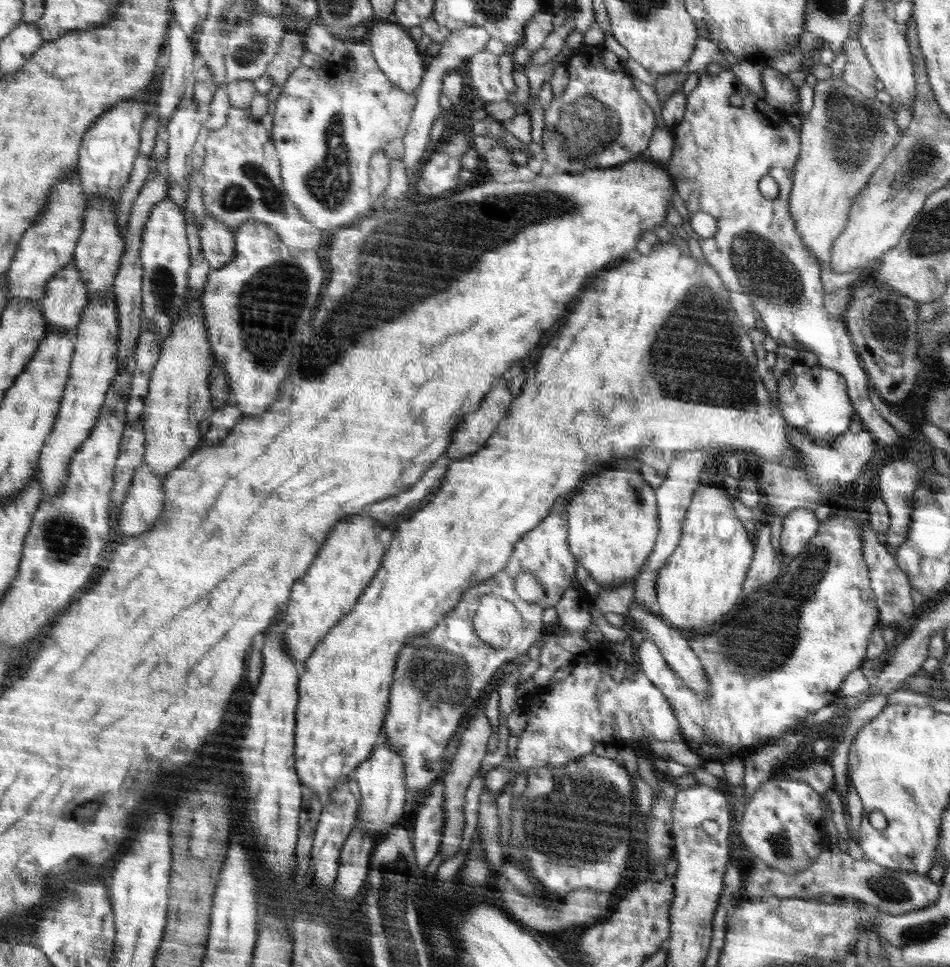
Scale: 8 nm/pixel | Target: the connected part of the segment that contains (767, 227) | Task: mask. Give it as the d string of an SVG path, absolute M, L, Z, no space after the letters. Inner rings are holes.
M705 69L698 70L696 73L699 74L699 79L695 84L694 90L692 90L692 92L687 96L684 118L677 126L674 126L674 152L672 152L672 157L667 164L667 168L669 169L670 174L674 174L674 179L678 179L678 183L681 184L681 189L678 190L678 196L684 200L686 210L691 214L696 212L706 212L716 219L717 231L714 236L706 239L703 237L698 238L702 254L706 257L707 263L711 264L714 267L714 270L717 270L717 273L720 275L722 282L725 283L725 287L728 290L750 296L752 305L754 305L755 309L760 313L759 317L766 325L766 332L768 332L768 334L777 341L778 345L786 345L798 350L802 349L812 351L817 355L820 365L826 368L831 368L832 370L837 370L838 373L848 380L849 389L851 390L849 392L849 396L857 407L862 428L869 430L873 434L873 438L876 438L877 443L885 445L889 450L889 453L892 452L893 458L898 455L903 455L911 449L914 450L914 448L908 445L905 441L900 444L900 439L902 439L901 435L896 431L896 429L894 429L894 427L892 427L892 425L890 425L890 423L888 423L888 421L886 421L886 419L882 417L880 413L878 413L878 411L876 411L876 409L874 409L873 404L870 402L870 380L868 375L864 374L864 370L862 370L862 366L860 366L861 360L858 360L858 356L854 354L854 348L850 348L850 346L855 345L852 344L853 338L850 338L850 336L846 334L846 330L842 328L842 324L840 324L840 326L834 326L834 322L836 322L836 320L826 312L824 305L825 291L820 281L820 263L816 258L814 258L814 256L810 256L810 252L806 250L805 244L802 242L801 234L797 231L797 227L795 226L795 220L790 214L789 194L792 193L793 177L796 172L796 164L801 153L801 136L798 135L799 130L792 128L792 126L787 123L785 114L781 113L780 110L775 110L766 103L764 99L755 95L731 70L723 70L717 75L708 74L705 72ZM732 94L738 94L738 96L742 97L742 107L730 106L728 98L730 98ZM764 176L769 176L778 183L780 193L774 199L767 200L759 190L759 182Z

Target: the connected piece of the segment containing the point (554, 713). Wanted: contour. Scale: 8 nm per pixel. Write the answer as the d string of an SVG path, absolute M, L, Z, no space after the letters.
M600 646L592 647L592 650L577 656L573 662L574 673L565 680L556 682L540 694L533 695L530 703L527 704L528 720L524 731L519 736L518 748L516 750L516 764L508 757L498 765L488 771L485 776L485 787L488 792L494 794L495 798L502 792L508 782L514 782L516 770L520 772L530 772L536 768L556 768L568 765L572 758L580 758L589 755L598 743L616 743L623 745L633 745L634 742L654 740L686 742L685 732L682 732L680 721L675 715L672 703L665 697L665 693L639 669L636 676L630 676L630 671L634 670L634 665L639 665L632 660L626 662L622 654L613 653L611 650Z

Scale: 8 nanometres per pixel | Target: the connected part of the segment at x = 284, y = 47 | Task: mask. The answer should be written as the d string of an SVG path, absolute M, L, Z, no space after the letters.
M286 30L276 56L268 65L266 72L274 85L282 86L287 81L292 71L301 65L305 51L304 37L295 31Z

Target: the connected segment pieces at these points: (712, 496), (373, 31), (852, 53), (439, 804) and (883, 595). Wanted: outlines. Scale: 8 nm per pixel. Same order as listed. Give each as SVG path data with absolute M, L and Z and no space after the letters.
M714 484L698 488L687 508L685 519L682 521L682 536L675 551L666 559L666 564L657 574L655 586L657 607L661 618L675 629L684 633L700 632L706 626L718 622L726 612L730 612L742 592L746 580L746 572L754 554L754 546L742 526L742 522L734 514L732 500L724 488L714 488Z
M388 20L373 22L373 25L368 26L367 37L370 40L373 57L376 59L377 65L403 91L416 94L416 90L420 88L423 81L422 70L424 70L424 64L420 60L416 44L410 40L410 36L406 34L402 25L391 23Z
M846 39L843 50L846 57L846 64L841 78L846 84L861 91L863 95L874 99L876 96L877 73L873 69L872 63L865 54L864 47L858 39Z
M439 780L430 796L421 803L414 817L413 847L415 861L424 870L440 852L445 812L443 811L444 783Z
M866 525L863 539L864 555L869 567L869 578L872 581L874 594L877 595L882 624L891 627L894 624L900 626L900 623L911 622L913 618L916 618L916 612L910 592L911 584L905 571L897 565L895 555L890 552L885 543L879 540L878 533L870 525Z

